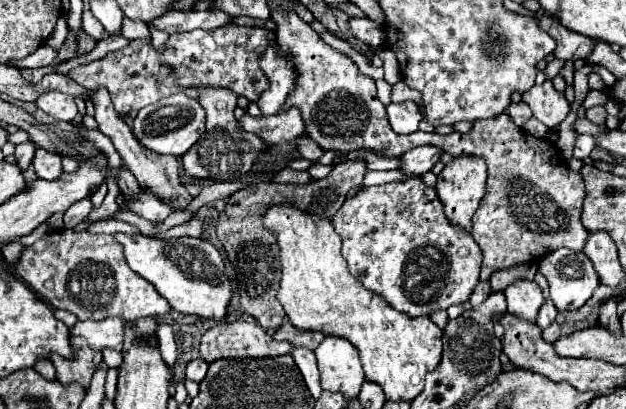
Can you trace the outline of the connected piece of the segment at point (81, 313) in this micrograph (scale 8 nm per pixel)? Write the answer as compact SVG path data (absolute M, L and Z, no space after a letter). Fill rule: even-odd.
M54 230L22 252L16 272L46 304L58 310L68 310L76 314L78 320L120 316L134 322L138 318L158 318L170 312L170 304L154 292L152 284L146 284L142 276L130 270L122 254L122 244L114 236Z

